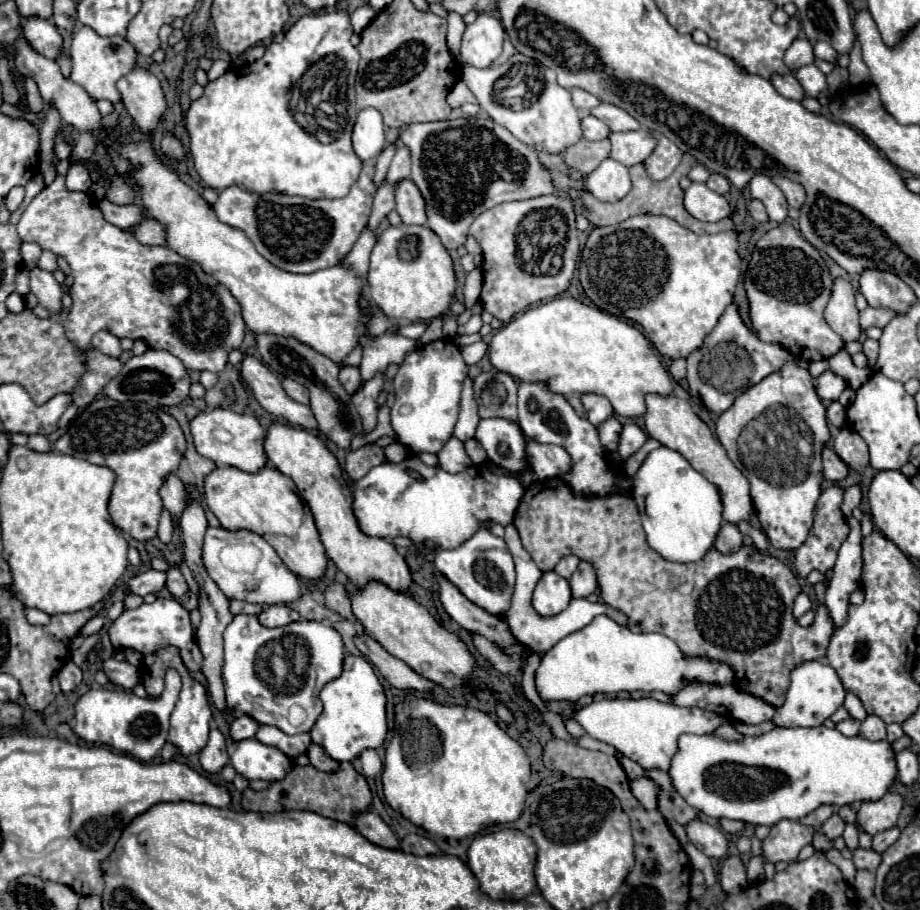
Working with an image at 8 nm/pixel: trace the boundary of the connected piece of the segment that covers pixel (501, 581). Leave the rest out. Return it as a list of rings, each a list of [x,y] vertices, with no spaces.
[[[480,530],[480,534],[474,534],[468,542],[464,542],[464,546],[456,550],[436,548],[434,554],[434,568],[448,578],[470,602],[494,616],[504,616],[508,612],[514,594],[514,562],[502,538],[496,538],[490,530]]]

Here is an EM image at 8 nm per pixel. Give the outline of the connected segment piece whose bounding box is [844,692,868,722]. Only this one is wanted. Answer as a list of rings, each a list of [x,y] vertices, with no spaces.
[[[848,692],[848,694],[846,694],[844,708],[848,710],[848,714],[850,714],[852,718],[856,718],[856,720],[860,720],[860,722],[868,716],[868,714],[866,714],[866,710],[864,710],[864,706],[862,706],[862,702],[860,702],[852,692]]]

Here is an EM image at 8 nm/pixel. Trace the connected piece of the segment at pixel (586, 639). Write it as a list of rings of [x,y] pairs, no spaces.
[[[596,616],[586,628],[562,638],[542,656],[536,670],[536,690],[542,700],[578,700],[584,694],[616,694],[632,690],[660,690],[664,694],[674,694],[682,688],[682,678],[688,682],[696,680],[708,684],[728,684],[734,680],[734,670],[730,664],[706,656],[684,656],[676,642],[664,634],[634,634],[628,630],[628,626],[620,626],[608,616]]]

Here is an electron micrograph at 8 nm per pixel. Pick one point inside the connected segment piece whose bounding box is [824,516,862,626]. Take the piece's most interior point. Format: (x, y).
(846, 578)

